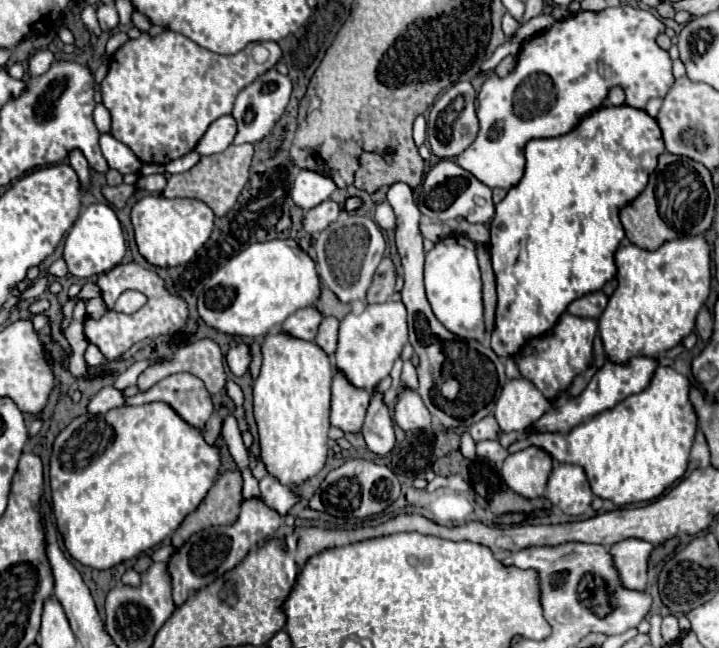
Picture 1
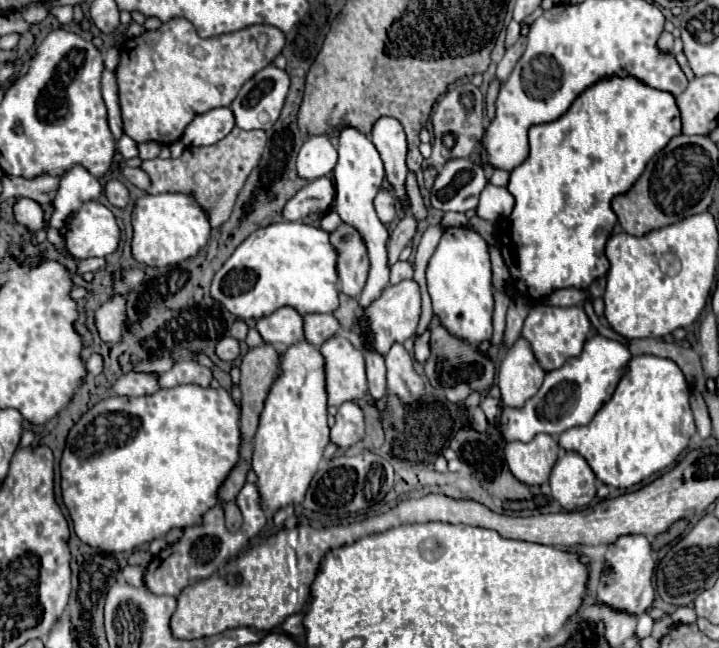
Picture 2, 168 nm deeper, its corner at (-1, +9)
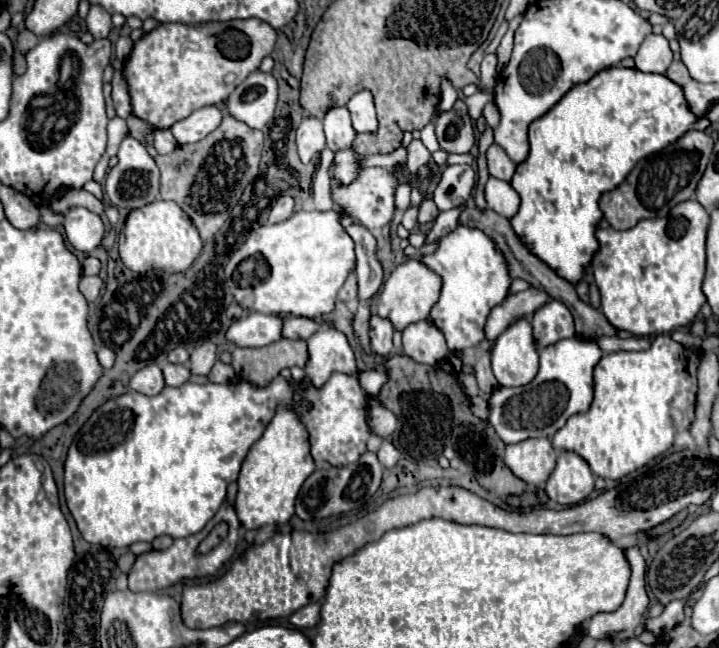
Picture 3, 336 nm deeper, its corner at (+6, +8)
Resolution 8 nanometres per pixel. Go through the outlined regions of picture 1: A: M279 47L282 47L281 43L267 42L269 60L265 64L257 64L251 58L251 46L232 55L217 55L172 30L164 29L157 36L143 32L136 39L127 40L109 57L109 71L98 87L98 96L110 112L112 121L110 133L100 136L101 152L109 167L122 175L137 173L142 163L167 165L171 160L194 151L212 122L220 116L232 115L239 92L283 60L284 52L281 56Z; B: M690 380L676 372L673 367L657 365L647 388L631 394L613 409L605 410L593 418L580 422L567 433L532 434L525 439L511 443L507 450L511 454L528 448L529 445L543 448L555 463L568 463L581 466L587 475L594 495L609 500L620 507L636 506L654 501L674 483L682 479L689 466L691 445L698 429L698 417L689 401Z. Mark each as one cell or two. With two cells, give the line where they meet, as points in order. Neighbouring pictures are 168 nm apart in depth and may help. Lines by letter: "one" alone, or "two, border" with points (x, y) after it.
A: two, border (110, 132), (116, 139), (124, 143), (141, 163)
B: one

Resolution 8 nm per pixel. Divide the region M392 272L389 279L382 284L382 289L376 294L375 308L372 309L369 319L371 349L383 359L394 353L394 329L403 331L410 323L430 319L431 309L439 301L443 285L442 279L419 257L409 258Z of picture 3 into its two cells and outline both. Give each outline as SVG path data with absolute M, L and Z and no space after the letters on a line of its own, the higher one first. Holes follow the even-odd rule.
M409 258L399 264L389 279L382 284L382 289L376 294L375 309L379 316L389 319L394 329L403 331L410 323L430 319L431 309L439 301L442 289L442 279L436 272L431 271L427 265L417 258Z
M373 308L369 319L369 327L372 351L375 351L383 359L394 353L394 326L392 322L389 319L384 319L384 317L379 316L376 309Z

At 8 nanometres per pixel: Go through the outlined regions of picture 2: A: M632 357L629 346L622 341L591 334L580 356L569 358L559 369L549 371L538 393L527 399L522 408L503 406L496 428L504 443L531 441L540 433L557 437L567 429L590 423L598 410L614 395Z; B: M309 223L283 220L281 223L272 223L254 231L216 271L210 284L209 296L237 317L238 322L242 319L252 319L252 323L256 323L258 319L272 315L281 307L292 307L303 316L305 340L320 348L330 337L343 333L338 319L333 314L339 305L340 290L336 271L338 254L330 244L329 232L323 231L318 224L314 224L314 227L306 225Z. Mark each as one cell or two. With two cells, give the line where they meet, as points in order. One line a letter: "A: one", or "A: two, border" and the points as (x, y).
A: one
B: two, border (332, 313), (310, 312), (302, 315)

